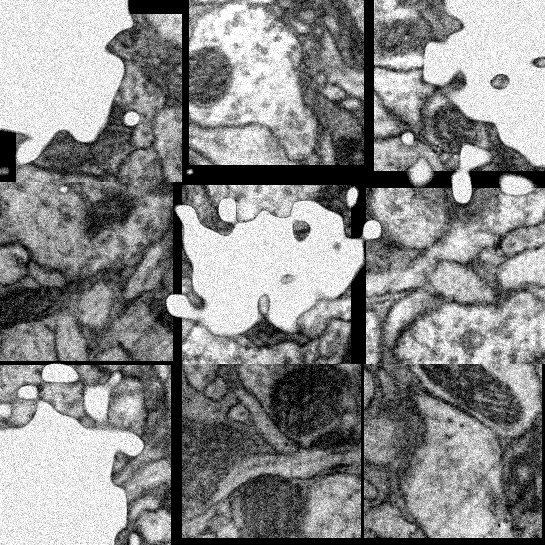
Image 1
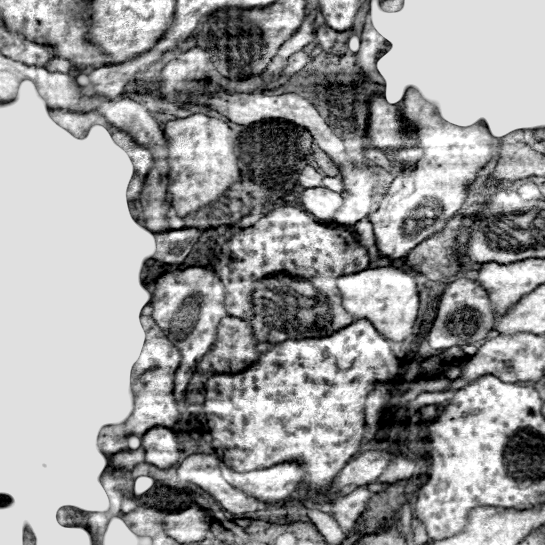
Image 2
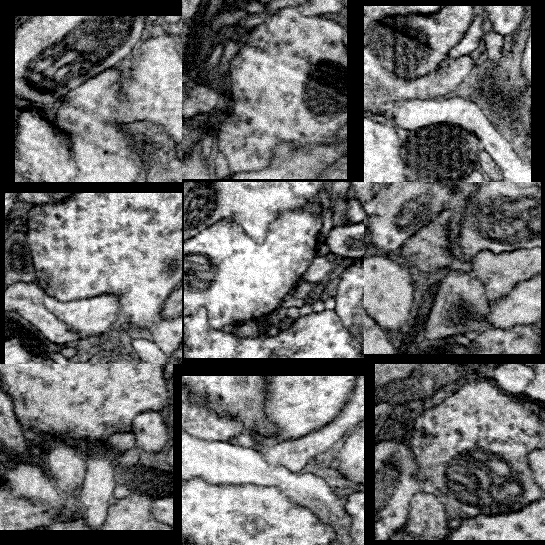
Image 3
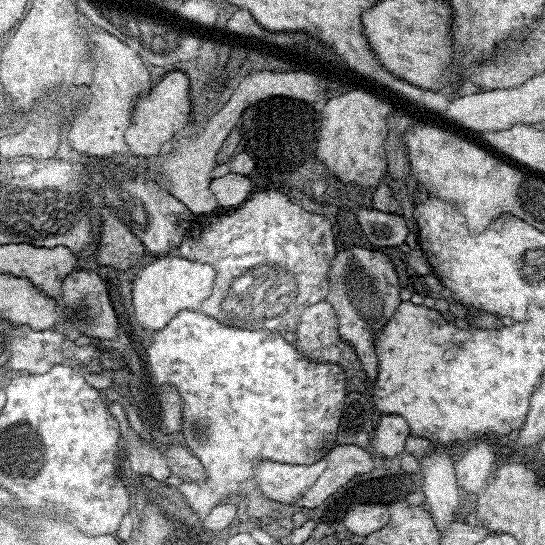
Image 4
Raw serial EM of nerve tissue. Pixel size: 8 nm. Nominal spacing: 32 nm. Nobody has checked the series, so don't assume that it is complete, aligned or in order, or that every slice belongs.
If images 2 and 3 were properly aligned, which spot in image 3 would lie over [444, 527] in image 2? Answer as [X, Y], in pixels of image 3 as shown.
[245, 161]

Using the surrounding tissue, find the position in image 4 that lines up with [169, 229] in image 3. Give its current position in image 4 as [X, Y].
[201, 394]

